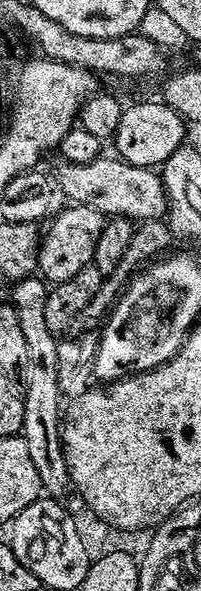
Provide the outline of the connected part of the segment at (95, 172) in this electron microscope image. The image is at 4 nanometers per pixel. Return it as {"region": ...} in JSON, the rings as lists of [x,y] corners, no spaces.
{"region":[[[103,155],[92,159],[92,163],[72,163],[62,161],[59,164],[56,185],[75,205],[87,205],[104,215],[128,217],[141,223],[151,220],[150,201],[165,202],[166,188],[161,176],[153,168],[145,169],[123,161],[117,155]]]}

